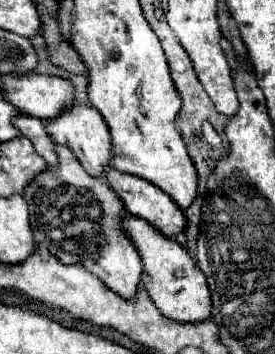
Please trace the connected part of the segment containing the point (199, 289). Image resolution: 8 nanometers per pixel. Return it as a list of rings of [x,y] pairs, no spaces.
[[[127,217],[127,221],[123,221],[123,229],[127,229],[127,233],[131,233],[131,241],[135,241],[135,247],[139,249],[139,255],[143,257],[143,283],[145,289],[149,293],[149,297],[153,299],[153,303],[157,305],[157,309],[175,321],[183,321],[183,323],[199,323],[199,321],[207,321],[211,317],[211,293],[209,293],[209,285],[207,279],[203,275],[203,271],[197,267],[197,263],[187,255],[185,249],[171,249],[171,247],[181,247],[175,239],[163,237],[157,233],[157,229],[153,229],[147,221],[139,219],[139,217]]]

